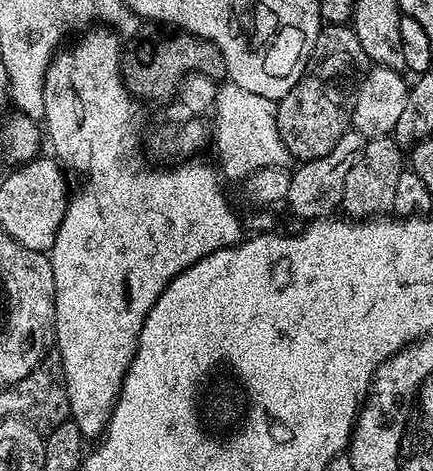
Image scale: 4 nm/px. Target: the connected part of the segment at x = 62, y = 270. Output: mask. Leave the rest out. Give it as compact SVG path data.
M91 26L88 29L88 32L80 38L79 44L73 45L72 48L60 47L51 57L51 65L49 65L45 74L45 90L43 91L45 94L45 114L43 120L45 121L46 139L48 136L51 139L52 146L55 147L54 159L58 160L64 169L70 170L72 173L74 173L73 171L80 172L87 179L83 184L83 189L76 196L74 193L68 199L67 213L63 215L63 221L57 230L49 255L53 266L53 286L55 287L55 344L57 345L57 352L59 348L59 360L63 363L61 379L64 386L67 387L69 410L71 411L69 418L73 422L77 422L77 430L81 432L84 438L91 438L91 436L92 438L98 438L102 436L103 429L107 427L111 412L115 409L119 392L123 389L123 379L139 345L141 326L145 322L149 310L153 310L157 298L161 298L165 286L169 286L169 282L173 278L177 278L177 274L181 274L201 258L205 258L222 248L232 248L234 244L244 239L245 231L243 232L242 226L239 225L238 218L231 213L230 202L222 196L223 188L219 185L221 176L214 167L211 169L207 164L195 164L199 162L179 162L174 166L167 166L171 168L142 168L141 165L133 164L132 160L127 158L127 154L139 138L138 106L140 107L140 105L131 89L123 83L121 55L119 56L121 40L112 29L106 26Z

